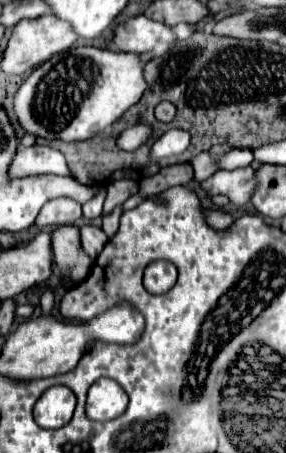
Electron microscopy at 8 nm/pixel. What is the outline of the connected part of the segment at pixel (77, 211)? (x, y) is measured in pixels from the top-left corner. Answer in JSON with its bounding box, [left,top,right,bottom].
[35,200,83,230]

